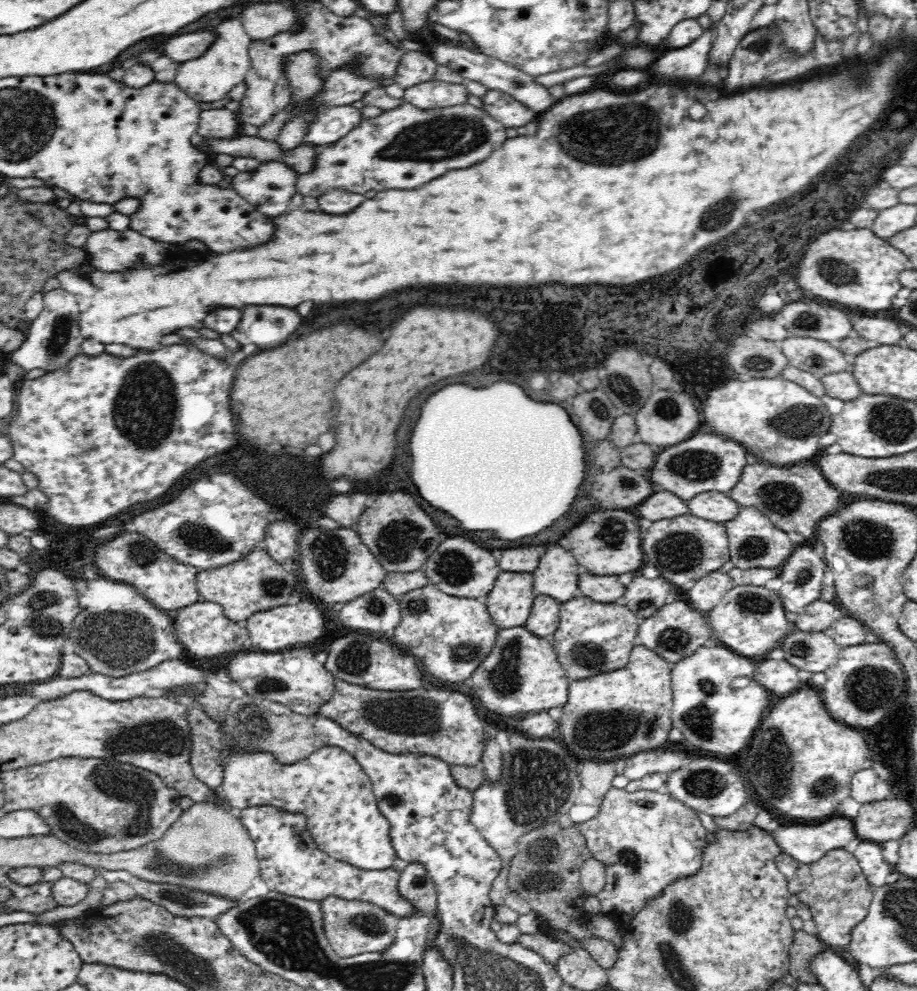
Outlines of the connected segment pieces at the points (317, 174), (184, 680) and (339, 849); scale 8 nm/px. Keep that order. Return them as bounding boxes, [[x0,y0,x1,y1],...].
[[296,101,506,198],[24,659,210,701],[223,745,396,870]]

